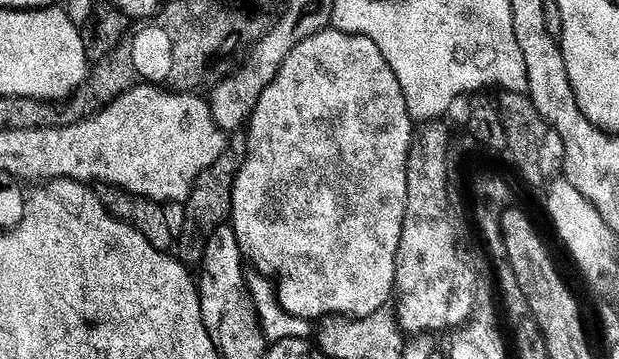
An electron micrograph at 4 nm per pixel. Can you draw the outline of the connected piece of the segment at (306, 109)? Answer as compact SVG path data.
M327 28L322 30L316 36L312 36L308 40L304 40L300 44L296 44L296 48L292 48L292 52L288 56L288 60L284 60L284 64L280 68L280 72L276 76L276 80L272 84L268 84L268 88L264 92L264 96L260 96L258 106L254 110L252 119L252 130L254 126L254 134L252 133L252 149L250 158L246 161L246 167L240 172L240 176L236 180L236 188L234 189L234 208L232 211L232 225L235 234L238 237L239 244L242 246L242 253L248 259L249 265L255 266L257 273L263 278L268 278L277 287L279 304L283 309L287 310L292 316L307 318L309 320L321 320L330 314L342 314L348 318L371 318L374 315L381 315L387 308L386 301L393 299L396 294L395 282L398 278L399 250L402 248L402 229L405 227L406 209L409 206L409 192L412 183L410 177L410 145L414 142L414 126L415 119L410 116L410 109L405 102L402 85L397 76L394 75L394 69L388 64L388 60L382 55L380 48L372 39L358 34L345 34L344 31L337 28Z

